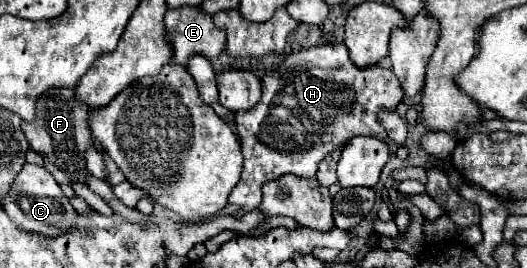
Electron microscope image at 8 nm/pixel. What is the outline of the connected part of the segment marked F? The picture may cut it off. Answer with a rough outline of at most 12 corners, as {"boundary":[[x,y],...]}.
{"boundary":[[51,88],[21,122],[59,184],[85,182],[87,106]]}

